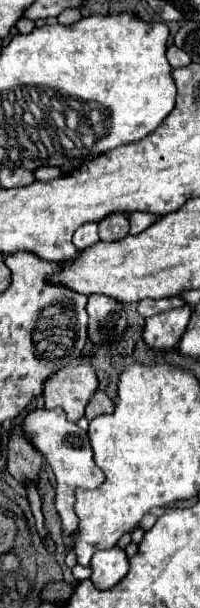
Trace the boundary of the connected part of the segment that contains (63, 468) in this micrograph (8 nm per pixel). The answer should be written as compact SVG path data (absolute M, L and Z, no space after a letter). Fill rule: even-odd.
M37 408L35 412L29 412L25 422L23 422L23 430L29 436L29 440L33 442L33 446L49 462L49 466L51 466L55 478L57 478L55 506L57 506L57 512L59 512L61 522L63 522L63 538L69 538L71 534L75 534L75 530L79 526L79 518L77 518L77 514L73 510L73 506L75 506L75 490L77 488L93 490L93 488L99 488L105 482L105 474L95 466L89 436L77 424L67 422L63 410L59 410L59 408L53 408L53 410Z

